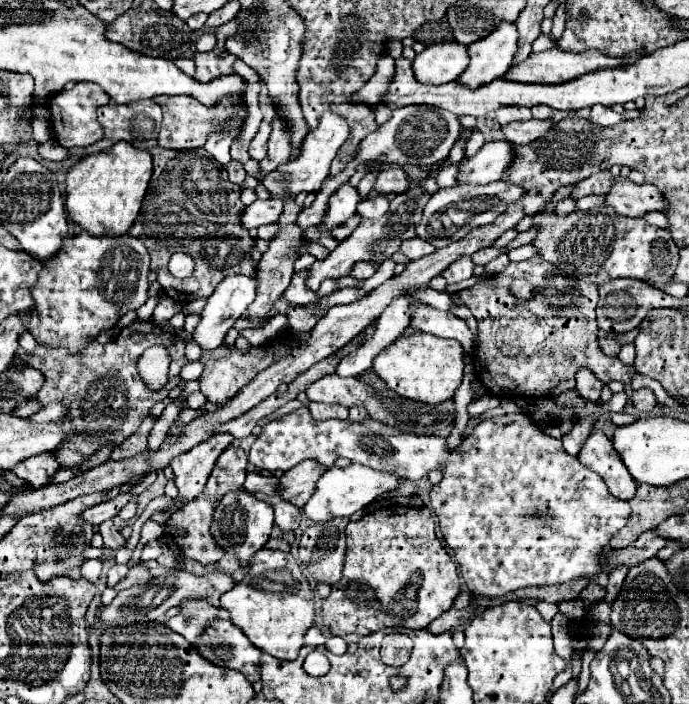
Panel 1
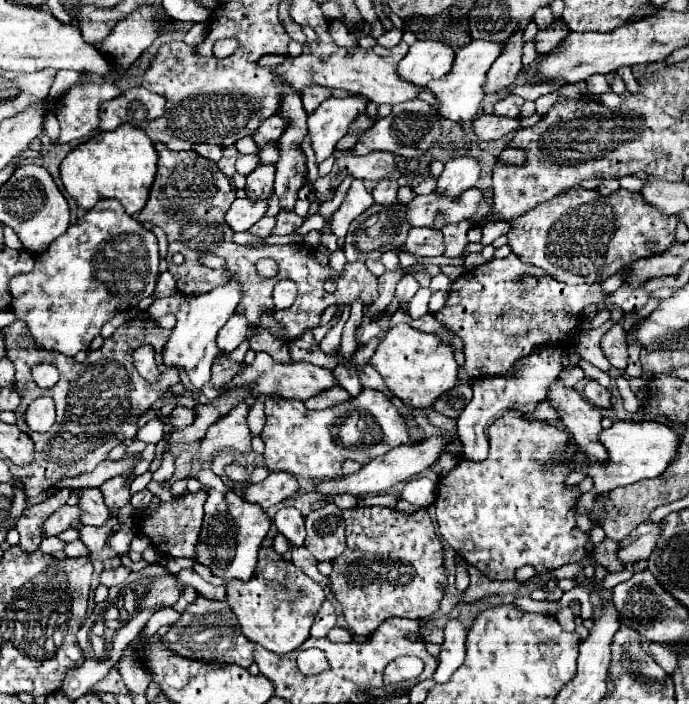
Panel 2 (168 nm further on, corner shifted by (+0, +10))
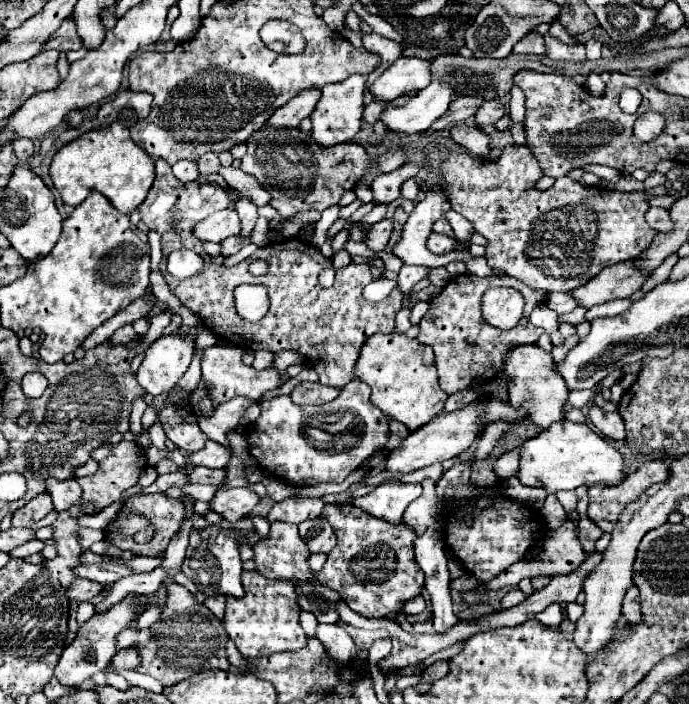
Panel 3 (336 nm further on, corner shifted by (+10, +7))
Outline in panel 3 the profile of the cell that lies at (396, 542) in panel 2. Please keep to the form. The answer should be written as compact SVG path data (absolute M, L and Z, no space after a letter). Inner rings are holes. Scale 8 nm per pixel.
M326 504L322 518L326 518L334 528L338 544L328 554L324 568L318 572L318 580L340 592L342 600L354 612L366 618L384 618L392 612L400 612L406 600L422 592L424 574L420 572L412 552L416 532L410 526L376 520L372 514L352 504Z

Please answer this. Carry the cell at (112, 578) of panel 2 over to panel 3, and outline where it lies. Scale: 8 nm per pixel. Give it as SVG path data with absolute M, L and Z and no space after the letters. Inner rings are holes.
M78 578L70 584L70 588L66 590L66 596L68 596L70 602L82 604L82 602L90 602L94 596L98 596L100 590L102 590L100 584L92 584L92 580Z

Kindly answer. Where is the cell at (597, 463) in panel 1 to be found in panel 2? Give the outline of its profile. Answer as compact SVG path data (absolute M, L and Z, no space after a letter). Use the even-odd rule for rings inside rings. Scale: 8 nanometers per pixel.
M556 381L554 389L550 389L548 401L558 409L560 419L566 425L568 433L572 433L576 445L588 457L594 457L598 463L606 463L606 447L598 441L598 435L602 431L600 409L588 403L576 389L564 387L560 381Z

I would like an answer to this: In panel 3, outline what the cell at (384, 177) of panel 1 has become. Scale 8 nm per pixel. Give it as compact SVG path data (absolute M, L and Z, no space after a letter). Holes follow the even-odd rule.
M264 124L260 132L254 132L246 140L248 152L242 158L240 170L254 176L262 188L270 192L270 206L278 210L278 214L286 220L292 218L296 212L304 210L326 210L328 206L336 204L346 190L352 190L360 178L364 178L372 164L364 146L354 142L334 144L324 148L312 140L310 134L302 134L296 128L278 128Z

